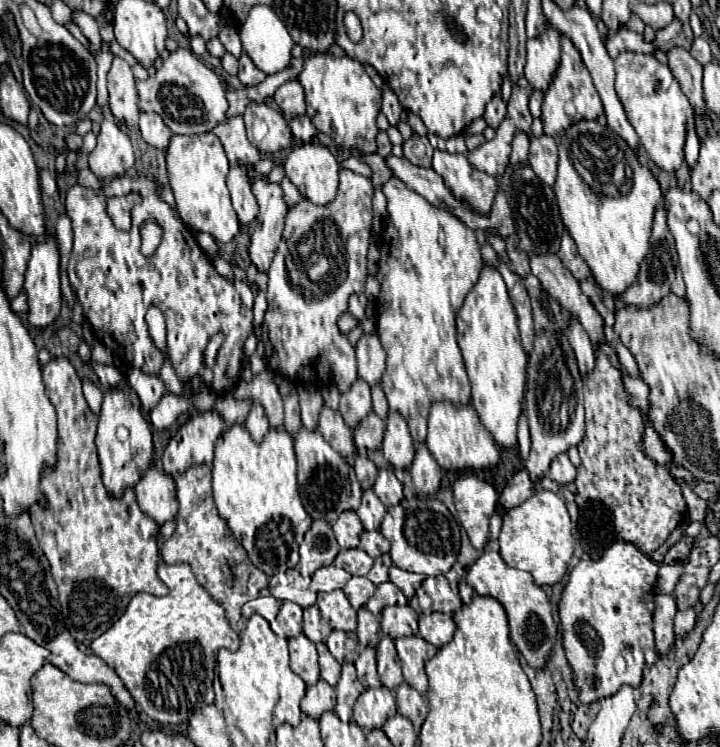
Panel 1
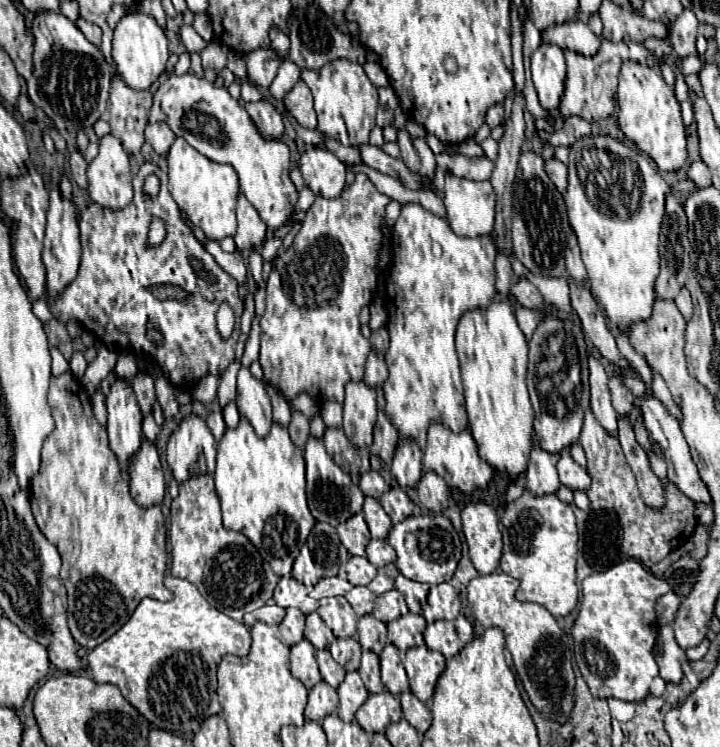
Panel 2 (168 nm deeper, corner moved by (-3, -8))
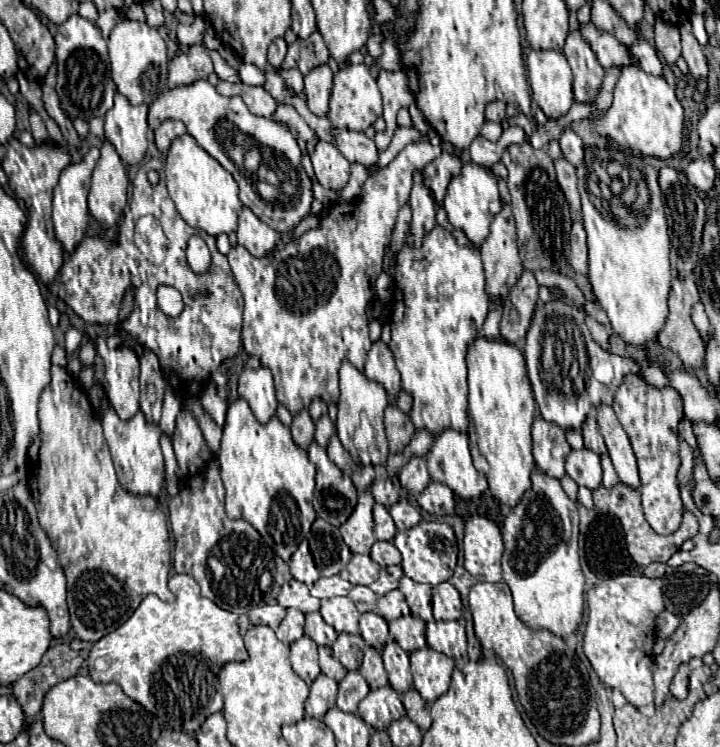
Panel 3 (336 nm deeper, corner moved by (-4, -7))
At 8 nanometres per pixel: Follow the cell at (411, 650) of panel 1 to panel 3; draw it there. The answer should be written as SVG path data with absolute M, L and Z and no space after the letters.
M422 648L410 654L410 670L414 676L414 688L428 704L432 704L448 690L454 660L432 648Z

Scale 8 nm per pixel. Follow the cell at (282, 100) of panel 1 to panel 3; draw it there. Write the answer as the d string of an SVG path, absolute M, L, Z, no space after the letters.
M320 66L314 68L304 76L304 94L306 94L306 104L312 114L316 116L326 116L328 112L328 92L332 88L332 70L330 66Z

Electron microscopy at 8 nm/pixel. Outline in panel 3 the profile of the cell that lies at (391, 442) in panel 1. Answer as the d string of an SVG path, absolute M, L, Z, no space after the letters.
M412 456L400 470L398 480L402 488L406 488L412 496L418 496L424 490L424 484L428 484L430 480L430 474L426 470L426 460L422 456Z

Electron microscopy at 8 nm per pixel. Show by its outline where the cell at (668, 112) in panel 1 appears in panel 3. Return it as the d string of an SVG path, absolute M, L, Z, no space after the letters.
M624 66L614 88L614 100L606 116L594 120L596 132L612 138L616 144L636 150L644 156L668 160L682 148L684 138L684 108L674 94L674 88L664 78L656 78L638 66Z

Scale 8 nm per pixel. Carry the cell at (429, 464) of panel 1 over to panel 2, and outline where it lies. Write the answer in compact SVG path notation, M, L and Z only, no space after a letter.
M427 471L417 485L417 493L421 505L431 511L445 511L449 505L449 487L447 483L433 471Z

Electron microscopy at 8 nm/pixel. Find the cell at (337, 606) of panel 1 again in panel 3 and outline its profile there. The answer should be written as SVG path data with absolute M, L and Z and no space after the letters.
M338 596L338 598L324 598L320 614L326 624L330 624L338 634L358 634L358 618L360 612L356 612L356 606L350 598Z

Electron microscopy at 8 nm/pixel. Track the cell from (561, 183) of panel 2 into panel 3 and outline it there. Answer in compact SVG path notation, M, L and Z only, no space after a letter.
M564 158L554 160L554 166L556 166L558 184L560 184L566 200L570 202L570 206L574 210L580 210L580 196L578 196L578 190L576 190L576 172L574 172L574 166L568 160L564 160Z

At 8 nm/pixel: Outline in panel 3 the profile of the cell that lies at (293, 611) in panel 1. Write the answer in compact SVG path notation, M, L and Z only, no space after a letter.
M288 608L286 618L282 620L282 624L280 624L278 630L276 630L276 636L278 636L278 640L282 640L284 644L292 644L292 642L296 642L298 638L302 638L302 636L304 636L304 614L302 614L300 610Z

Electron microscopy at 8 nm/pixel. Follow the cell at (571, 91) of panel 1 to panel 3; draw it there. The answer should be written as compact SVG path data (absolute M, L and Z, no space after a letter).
M578 32L568 34L562 50L564 50L564 56L574 74L574 100L580 104L590 104L602 88L606 70L596 60L596 56L588 48L588 44L584 44L584 40L580 40Z

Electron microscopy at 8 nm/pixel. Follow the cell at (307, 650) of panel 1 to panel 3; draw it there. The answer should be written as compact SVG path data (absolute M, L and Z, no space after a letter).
M302 636L300 640L296 640L296 642L290 644L290 662L292 662L294 672L308 686L320 676L318 650L316 650L316 644L308 636Z

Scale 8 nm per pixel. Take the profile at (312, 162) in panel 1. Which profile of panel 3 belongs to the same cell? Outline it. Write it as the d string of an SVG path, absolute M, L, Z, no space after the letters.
M320 140L310 158L312 158L316 180L324 188L342 190L348 184L350 164L334 144L328 144L328 142Z

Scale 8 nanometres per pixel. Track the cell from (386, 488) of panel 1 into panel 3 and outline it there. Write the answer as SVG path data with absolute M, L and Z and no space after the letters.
M406 498L398 500L396 504L392 504L392 506L388 508L388 512L390 512L390 516L394 518L394 524L396 524L398 530L412 528L412 526L416 526L416 524L422 520L420 510L418 510L414 504L410 504Z

